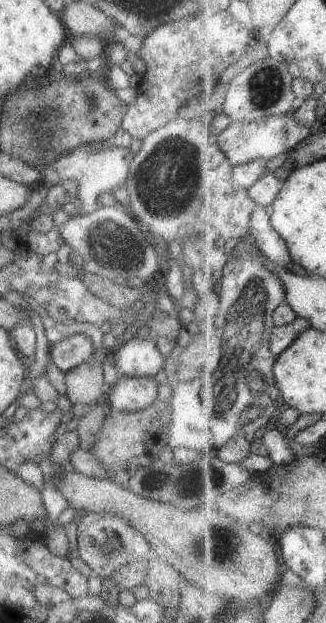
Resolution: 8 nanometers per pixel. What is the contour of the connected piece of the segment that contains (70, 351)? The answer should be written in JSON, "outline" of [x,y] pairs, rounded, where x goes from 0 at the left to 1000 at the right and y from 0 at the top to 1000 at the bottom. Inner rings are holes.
{"outline":[[[221,536],[147,555],[150,579],[190,597],[261,579],[288,565],[279,546],[255,536]]]}

